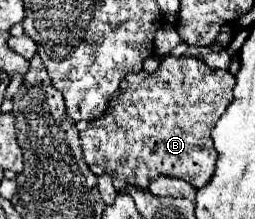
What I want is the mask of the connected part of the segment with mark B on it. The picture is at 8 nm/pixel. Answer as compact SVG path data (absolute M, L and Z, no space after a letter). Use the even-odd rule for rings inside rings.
M166 57L152 75L130 73L110 99L106 113L80 133L84 159L92 173L110 175L146 189L154 177L178 177L200 189L214 173L216 149L210 137L214 123L232 101L236 77L212 69L202 59Z

